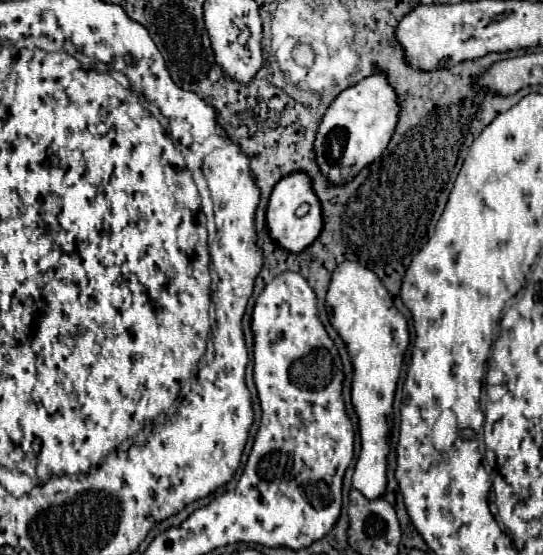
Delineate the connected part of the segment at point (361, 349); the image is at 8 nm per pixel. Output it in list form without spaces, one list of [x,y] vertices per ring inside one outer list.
[[[343,262],[333,272],[327,306],[331,308],[331,324],[345,340],[353,362],[353,406],[359,416],[361,454],[353,472],[353,488],[369,500],[383,496],[387,488],[387,454],[389,454],[389,424],[387,416],[393,412],[395,386],[403,366],[403,354],[409,346],[409,326],[405,316],[395,308],[391,294],[385,290],[373,270],[359,262]]]

